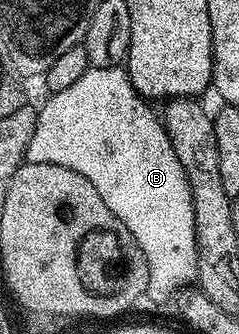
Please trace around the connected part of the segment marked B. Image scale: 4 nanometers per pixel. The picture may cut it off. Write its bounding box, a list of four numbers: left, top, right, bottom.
[25,65,197,296]

